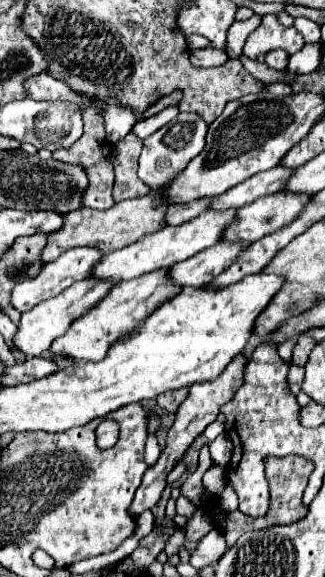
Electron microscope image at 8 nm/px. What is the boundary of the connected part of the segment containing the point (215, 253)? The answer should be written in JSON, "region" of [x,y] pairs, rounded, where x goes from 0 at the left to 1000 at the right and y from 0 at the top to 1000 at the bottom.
{"region":[[[677,418],[671,425],[628,432],[622,438],[548,456],[523,463],[523,484],[535,487],[535,494],[566,497],[622,497],[634,490],[646,490],[658,480],[671,480],[671,473],[683,473],[683,466],[708,463],[732,445],[732,438],[745,432],[757,432],[763,425],[745,421],[695,421]]]}

